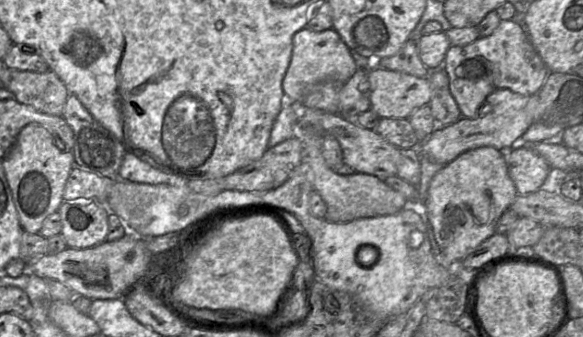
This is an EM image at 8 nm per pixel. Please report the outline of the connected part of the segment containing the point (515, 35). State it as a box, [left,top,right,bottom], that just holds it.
[442,20,550,118]

